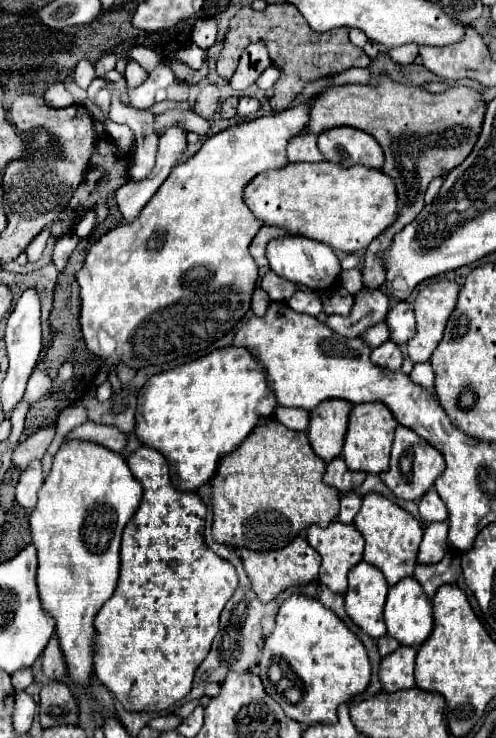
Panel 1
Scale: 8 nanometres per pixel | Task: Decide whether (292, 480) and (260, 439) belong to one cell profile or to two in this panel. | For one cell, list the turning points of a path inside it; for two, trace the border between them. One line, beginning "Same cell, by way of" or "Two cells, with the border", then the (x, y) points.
Same cell, by way of (264, 464)

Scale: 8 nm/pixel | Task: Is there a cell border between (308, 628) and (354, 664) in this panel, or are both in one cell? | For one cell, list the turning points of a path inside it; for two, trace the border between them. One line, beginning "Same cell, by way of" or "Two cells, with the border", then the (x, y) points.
Same cell, by way of (326, 638)

